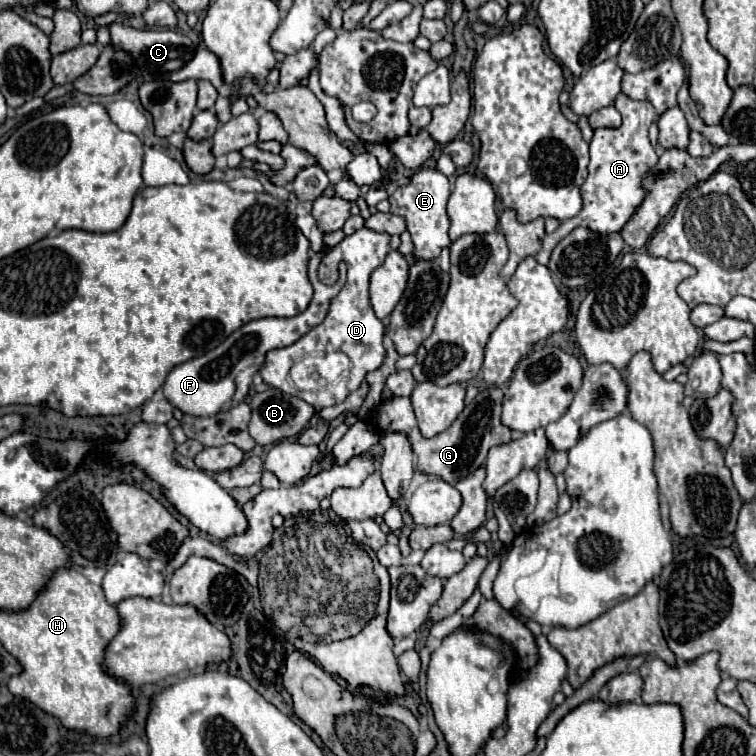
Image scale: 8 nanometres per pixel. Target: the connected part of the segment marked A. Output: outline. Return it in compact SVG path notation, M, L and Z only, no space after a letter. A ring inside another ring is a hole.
M622 93L616 97L614 107L622 115L622 125L616 127L616 129L596 129L594 131L594 137L590 141L588 177L582 185L584 207L576 217L572 217L568 221L562 221L556 231L552 231L544 237L542 249L536 255L536 261L542 263L542 265L548 265L552 249L572 229L588 227L588 229L598 231L598 233L620 231L644 199L644 189L640 185L642 177L658 161L658 155L656 155L656 151L654 151L654 147L650 145L650 139L648 139L648 127L658 119L658 113L654 111L654 107L650 103L634 101L634 99L630 99Z

